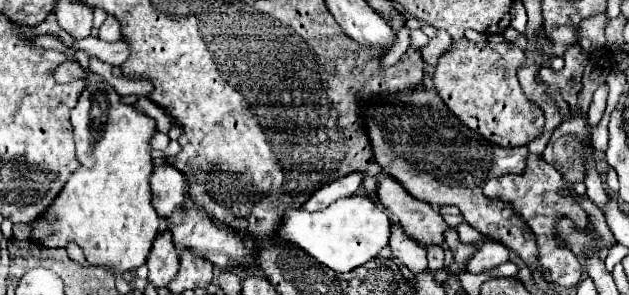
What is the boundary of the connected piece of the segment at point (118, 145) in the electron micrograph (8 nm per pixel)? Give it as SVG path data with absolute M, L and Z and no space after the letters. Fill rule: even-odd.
M93 82L93 84L81 94L79 104L73 108L73 112L71 112L71 124L73 124L73 136L75 136L75 156L77 156L77 160L79 160L81 166L75 170L75 174L71 174L71 178L69 178L67 184L63 186L63 192L57 194L55 202L51 202L51 206L47 206L47 212L45 212L45 214L39 214L39 222L35 222L35 224L31 226L31 228L33 228L31 240L37 242L37 244L41 244L43 248L67 248L69 242L75 242L75 244L83 250L83 256L85 256L85 260L87 260L91 266L107 268L111 274L123 274L123 272L127 272L127 270L135 270L135 268L139 268L141 264L145 264L147 254L149 254L149 250L151 250L151 246L153 246L153 240L155 240L155 236L157 236L157 232L159 232L159 222L161 222L159 214L157 214L155 208L151 206L151 188L149 188L149 176L151 176L151 172L153 172L153 164L151 164L151 144L149 144L149 140L151 140L151 136L157 132L157 130L155 130L155 120L151 120L151 118L145 116L145 114L139 114L133 106L127 106L127 104L119 102L119 94L111 88L111 84L107 84L107 82Z

